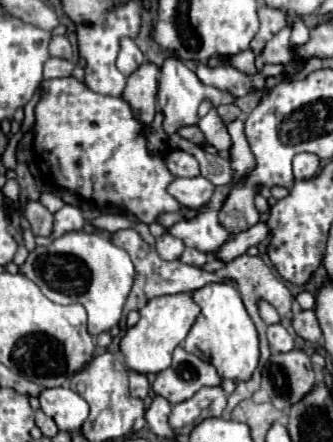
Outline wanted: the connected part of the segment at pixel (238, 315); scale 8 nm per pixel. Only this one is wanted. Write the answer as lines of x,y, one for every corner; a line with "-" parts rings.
209,282
207,286
195,290
193,298
201,312
183,340
183,348
199,358
207,358
221,378
249,380
259,362
259,339
239,290
229,282

